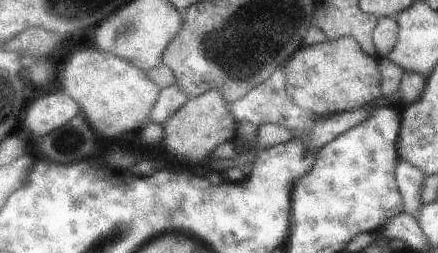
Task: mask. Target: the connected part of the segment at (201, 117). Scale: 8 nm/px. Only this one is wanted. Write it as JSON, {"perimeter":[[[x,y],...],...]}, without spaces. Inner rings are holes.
{"perimeter":[[[217,89],[189,98],[188,102],[165,124],[165,148],[187,165],[204,165],[213,152],[233,138],[233,116],[227,100]]]}

